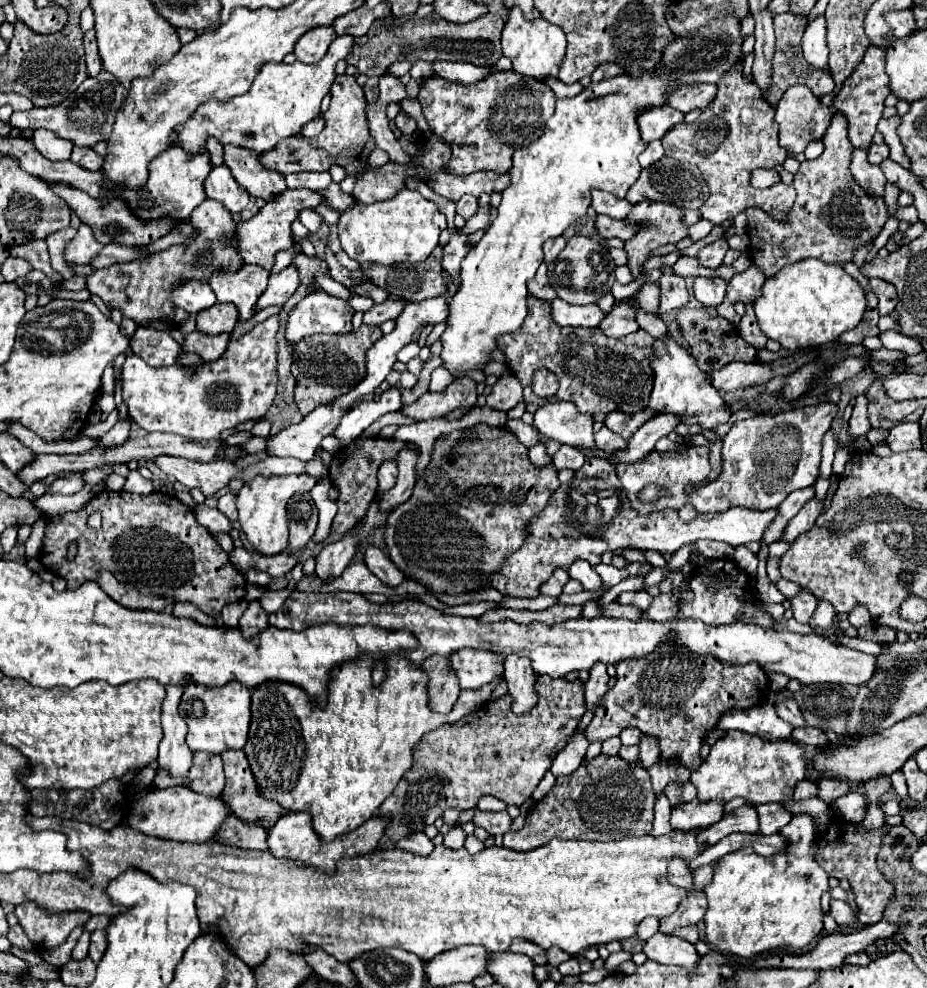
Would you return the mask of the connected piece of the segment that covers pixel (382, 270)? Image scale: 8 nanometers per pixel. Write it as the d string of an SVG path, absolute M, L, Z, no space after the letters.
M437 246L429 260L421 264L397 264L397 266L379 266L363 264L363 272L381 288L389 290L393 296L403 296L409 302L421 302L435 298L447 292L447 280L441 270L441 252Z

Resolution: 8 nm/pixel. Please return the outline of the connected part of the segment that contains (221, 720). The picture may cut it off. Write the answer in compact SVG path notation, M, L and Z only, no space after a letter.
M227 682L221 688L205 688L201 684L189 684L183 692L179 714L187 722L187 744L191 750L203 750L209 754L221 754L225 750L239 750L245 746L249 722L251 722L251 692L243 684Z

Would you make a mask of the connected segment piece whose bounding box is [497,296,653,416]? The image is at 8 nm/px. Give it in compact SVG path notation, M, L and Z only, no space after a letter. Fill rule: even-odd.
M527 296L529 314L517 332L509 332L497 338L497 348L505 354L509 370L519 378L523 386L523 400L535 402L535 394L529 388L535 368L549 368L559 378L559 390L551 400L569 400L583 414L609 414L613 410L635 414L647 408L649 394L653 390L653 370L649 360L653 358L653 336L645 330L637 330L623 338L607 338L599 328L561 328L549 316L549 302Z

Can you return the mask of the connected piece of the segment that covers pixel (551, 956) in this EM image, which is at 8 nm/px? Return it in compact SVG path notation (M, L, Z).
M549 948L547 952L547 964L553 964L555 968L561 964L561 962L567 962L571 956L569 954L565 954L565 952L561 952L559 948Z

